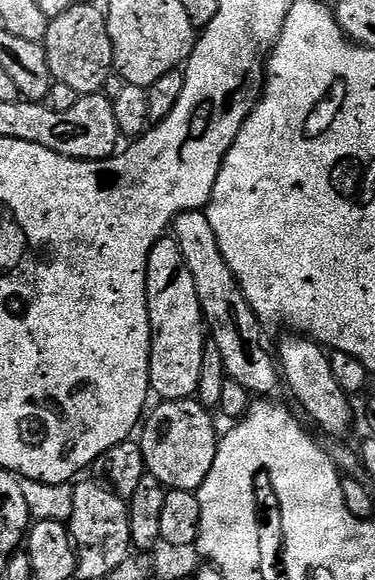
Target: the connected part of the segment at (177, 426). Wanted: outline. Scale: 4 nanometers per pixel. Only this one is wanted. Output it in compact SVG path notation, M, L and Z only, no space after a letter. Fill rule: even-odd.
M196 399L161 401L144 422L145 434L139 437L148 476L159 479L166 490L195 491L207 479L215 463L219 432L213 426L214 414Z

